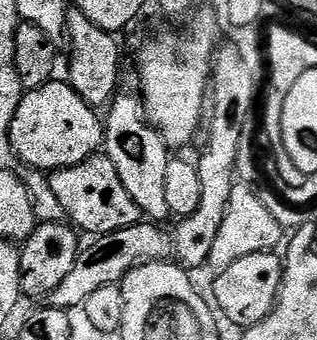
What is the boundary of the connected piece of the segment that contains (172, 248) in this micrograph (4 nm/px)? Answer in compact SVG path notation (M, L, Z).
M220 46L216 50L211 77L209 80L209 114L205 119L205 135L207 140L203 143L203 152L197 158L199 176L201 177L201 205L191 215L182 216L179 223L172 231L163 231L160 224L154 221L140 221L132 227L126 227L120 231L114 231L108 235L101 235L90 240L91 244L84 246L79 252L77 261L73 269L69 269L69 275L57 285L49 296L50 306L68 309L71 306L81 306L85 297L89 297L94 290L101 285L119 283L124 275L132 270L136 265L148 261L174 261L184 268L199 267L206 264L211 257L211 246L213 237L217 233L219 223L223 219L223 214L229 201L229 193L234 189L237 182L235 173L235 162L237 161L238 142L241 139L242 131L248 126L247 114L251 111L251 106L255 103L255 75L251 72L249 64L243 60L243 55L235 47Z

